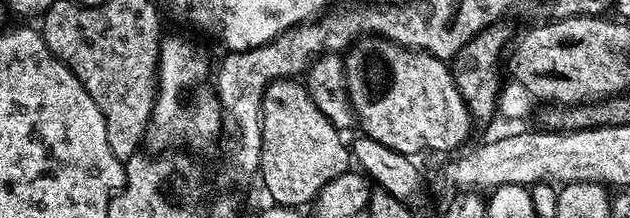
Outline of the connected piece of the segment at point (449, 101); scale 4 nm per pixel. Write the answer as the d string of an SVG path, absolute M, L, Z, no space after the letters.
M370 33L345 52L344 62L346 92L357 126L372 141L418 157L421 151L457 152L469 137L470 110L454 84L453 70L443 60Z

